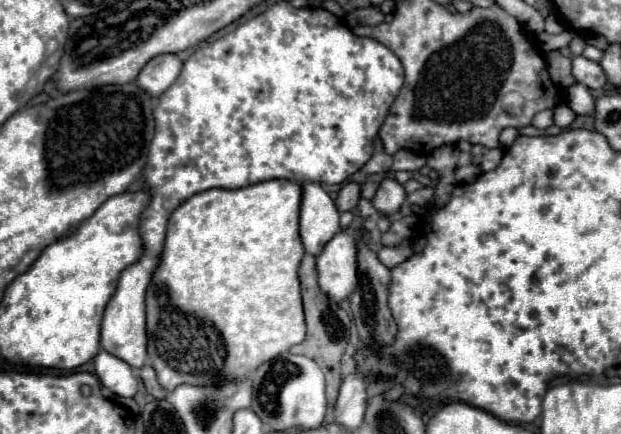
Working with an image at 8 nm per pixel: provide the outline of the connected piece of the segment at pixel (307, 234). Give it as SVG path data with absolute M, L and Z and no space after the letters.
M302 183L300 237L308 253L318 255L340 231L338 209L318 183Z

